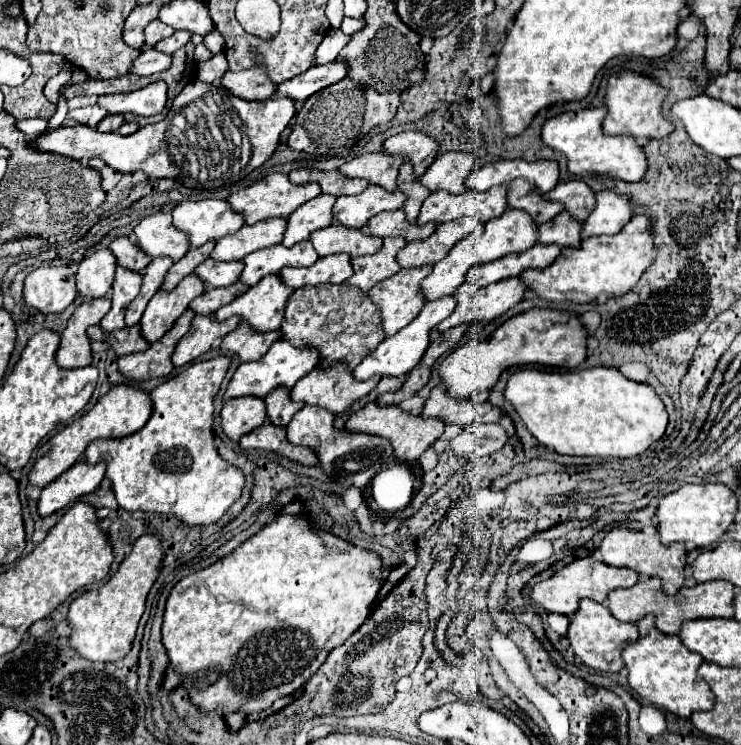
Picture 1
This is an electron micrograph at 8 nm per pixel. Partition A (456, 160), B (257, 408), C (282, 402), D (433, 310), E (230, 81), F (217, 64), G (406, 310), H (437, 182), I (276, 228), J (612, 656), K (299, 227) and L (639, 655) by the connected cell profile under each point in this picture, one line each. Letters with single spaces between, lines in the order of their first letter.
A H
B
C
D
E
F
G
I
J
K
L

